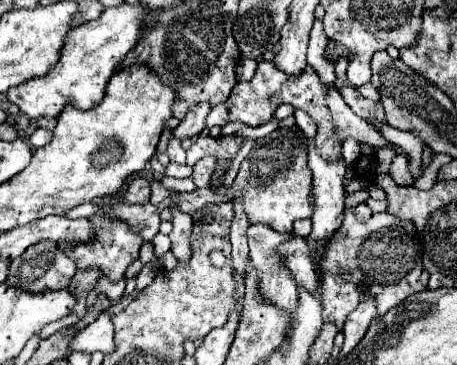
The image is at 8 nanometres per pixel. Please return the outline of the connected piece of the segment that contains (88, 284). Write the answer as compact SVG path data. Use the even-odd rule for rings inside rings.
M92 268L84 270L84 272L76 272L72 276L72 282L68 284L68 290L76 296L76 306L72 308L72 314L76 314L80 318L84 316L84 312L86 312L86 296L96 286L98 276L100 274L96 274Z

